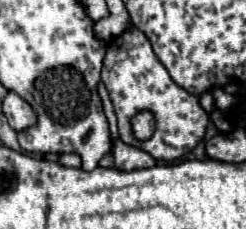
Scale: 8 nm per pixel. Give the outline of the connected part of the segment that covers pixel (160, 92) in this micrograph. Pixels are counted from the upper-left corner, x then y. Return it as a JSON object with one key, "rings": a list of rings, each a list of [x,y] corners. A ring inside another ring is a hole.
{"rings":[[[128,26],[120,36],[116,36],[108,44],[104,66],[102,66],[102,82],[106,84],[106,90],[110,94],[110,100],[118,116],[120,138],[126,144],[142,148],[144,152],[150,152],[150,156],[154,156],[156,160],[170,162],[190,154],[196,148],[196,144],[204,138],[206,126],[208,126],[208,114],[200,106],[198,96],[186,92],[182,86],[178,86],[170,78],[166,68],[160,64],[160,60],[152,52],[150,40],[136,26]],[[144,110],[152,112],[156,122],[154,136],[148,138],[146,142],[136,140],[130,126],[130,120]]]}

